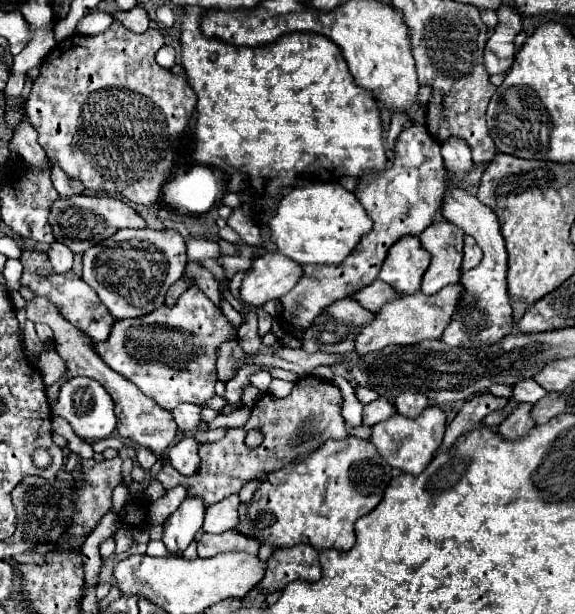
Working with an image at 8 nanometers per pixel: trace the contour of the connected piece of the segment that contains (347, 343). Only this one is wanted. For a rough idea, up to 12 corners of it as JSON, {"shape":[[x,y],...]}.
{"shape":[[355,299],[331,303],[307,331],[307,353],[351,353],[373,313]]}

